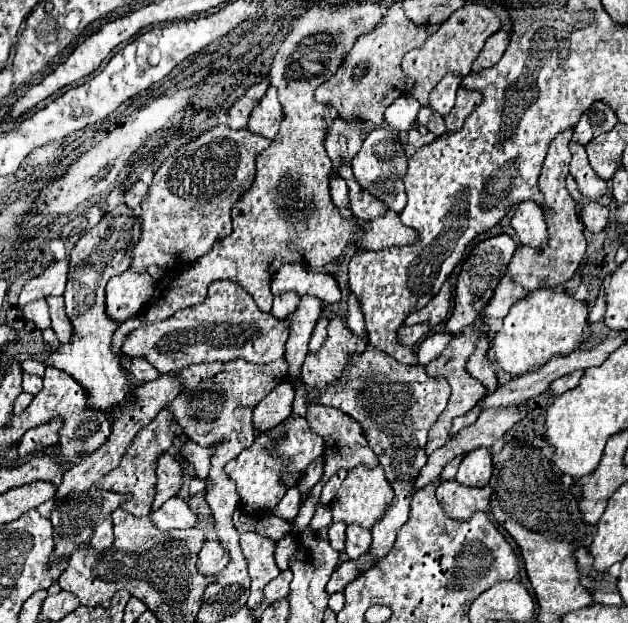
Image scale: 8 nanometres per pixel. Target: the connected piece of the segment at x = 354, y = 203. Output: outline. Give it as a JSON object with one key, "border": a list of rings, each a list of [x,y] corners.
{"border":[[[343,162],[337,168],[337,174],[347,182],[349,208],[359,220],[371,220],[371,218],[377,218],[383,214],[383,204],[375,202],[375,198],[371,198],[371,194],[367,194],[367,190],[359,190],[359,184],[355,182],[355,178],[351,174],[351,166],[347,162]]]}

